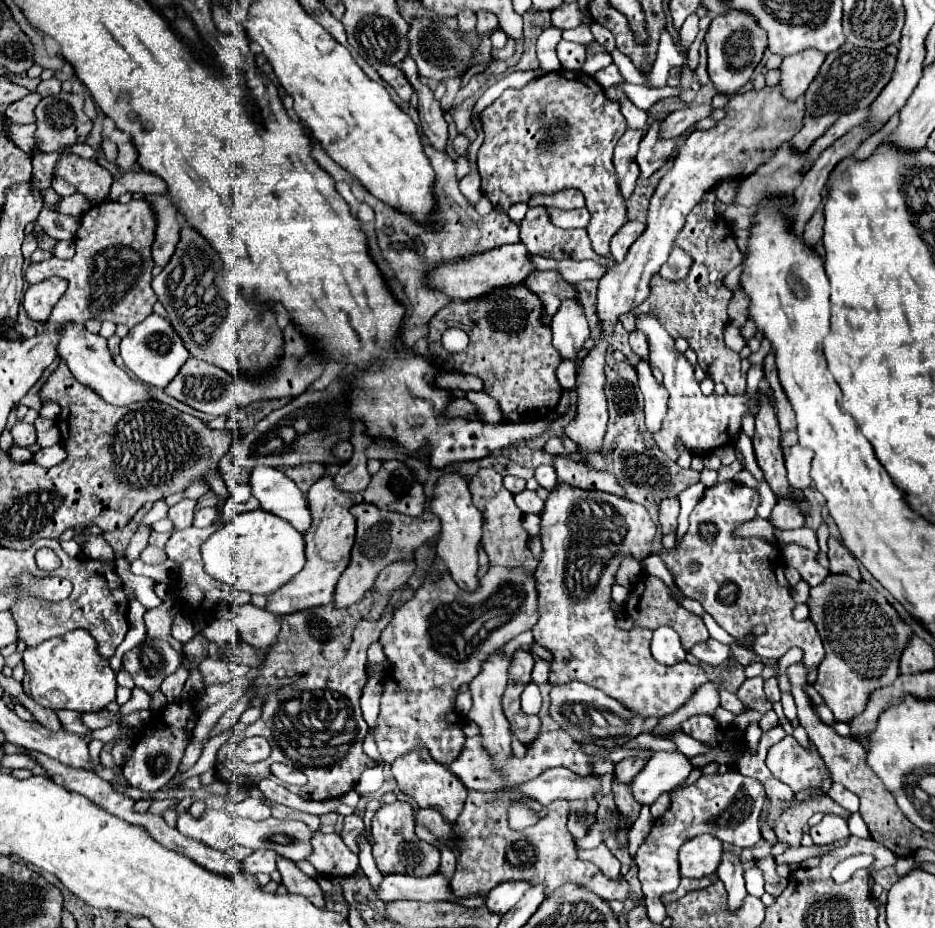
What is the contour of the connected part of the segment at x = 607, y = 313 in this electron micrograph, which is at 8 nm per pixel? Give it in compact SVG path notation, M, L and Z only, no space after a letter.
M779 86L763 88L759 92L749 90L747 94L735 94L731 96L725 110L727 118L721 120L715 128L695 130L679 146L673 168L659 182L651 198L645 232L635 240L625 260L617 262L599 280L597 314L607 334L611 334L621 314L627 314L647 298L651 278L669 258L675 236L683 228L685 216L699 204L699 198L703 198L703 194L713 190L719 182L745 178L753 172L753 168L765 164L783 142L789 142L801 130L801 120L805 116L803 96L795 102L789 102L783 98Z

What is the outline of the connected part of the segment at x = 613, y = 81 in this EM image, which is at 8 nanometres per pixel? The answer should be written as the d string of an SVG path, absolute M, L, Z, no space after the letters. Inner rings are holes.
M611 64L611 66L607 66L605 70L601 70L599 72L599 84L601 86L617 86L617 84L623 84L625 82L625 78L621 76L621 72L617 70L617 66L615 64Z

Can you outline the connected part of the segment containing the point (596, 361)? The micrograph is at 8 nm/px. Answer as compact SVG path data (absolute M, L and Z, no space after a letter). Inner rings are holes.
M599 340L595 344L595 348L589 352L589 356L581 362L581 374L577 376L577 418L573 422L569 422L565 426L567 436L585 452L599 452L603 436L605 436L605 428L607 428L607 402L605 402L605 394L603 394L603 364L605 364L605 350L607 350L607 342Z

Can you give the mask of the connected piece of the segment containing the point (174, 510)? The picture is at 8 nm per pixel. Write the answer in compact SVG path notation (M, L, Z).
M181 500L179 504L169 508L169 518L175 524L177 530L189 528L193 522L193 508L195 508L197 500Z

